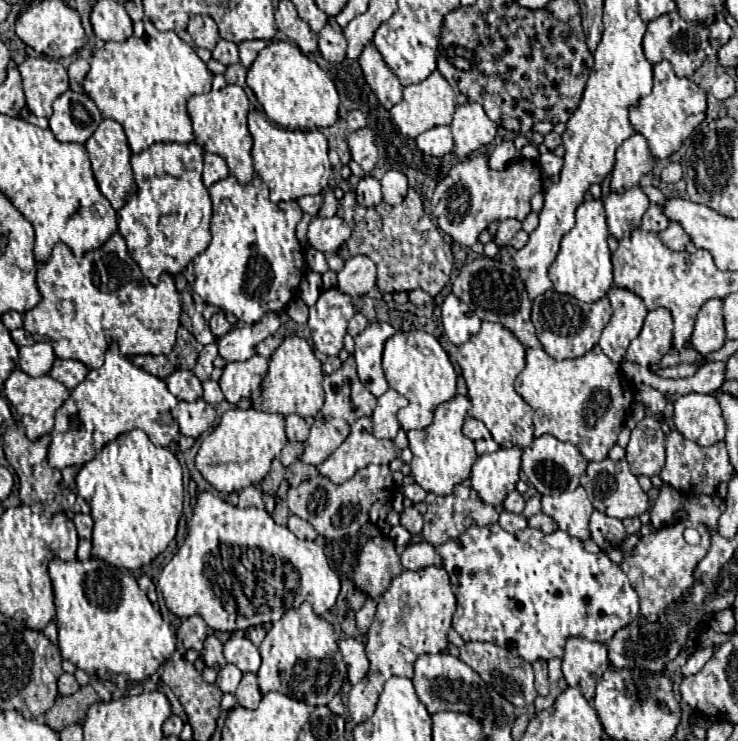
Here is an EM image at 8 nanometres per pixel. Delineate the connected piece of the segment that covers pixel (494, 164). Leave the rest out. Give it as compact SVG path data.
M503 141L491 153L489 166L495 170L501 170L507 163L519 159L520 153L517 152L513 141Z

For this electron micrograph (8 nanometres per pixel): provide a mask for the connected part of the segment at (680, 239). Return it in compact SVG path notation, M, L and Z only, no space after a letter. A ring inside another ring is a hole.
M669 223L669 229L659 233L659 239L671 249L671 251L683 251L687 247L687 243L691 241L689 235L683 231L683 227L679 223Z

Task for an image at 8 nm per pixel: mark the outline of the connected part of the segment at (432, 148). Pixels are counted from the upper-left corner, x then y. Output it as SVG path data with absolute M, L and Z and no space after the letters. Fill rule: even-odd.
M447 125L431 127L425 133L421 133L415 141L423 153L429 153L433 157L443 157L453 151L453 137L451 137L451 129Z

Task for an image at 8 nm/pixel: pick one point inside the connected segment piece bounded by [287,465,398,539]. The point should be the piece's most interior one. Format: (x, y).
(334, 510)

